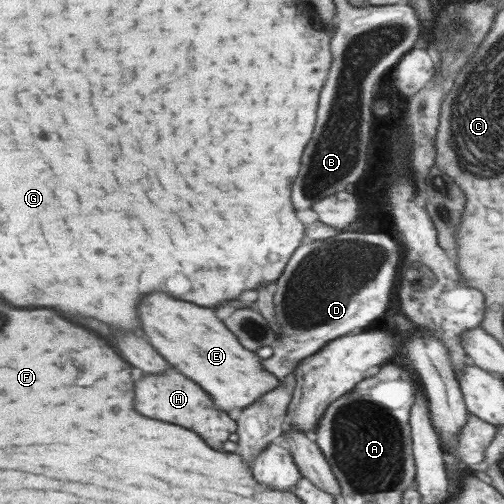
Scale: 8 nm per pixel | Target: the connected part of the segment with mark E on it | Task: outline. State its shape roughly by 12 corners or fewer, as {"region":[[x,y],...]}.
{"region":[[157,292],[151,344],[231,412],[283,383],[215,310]]}

